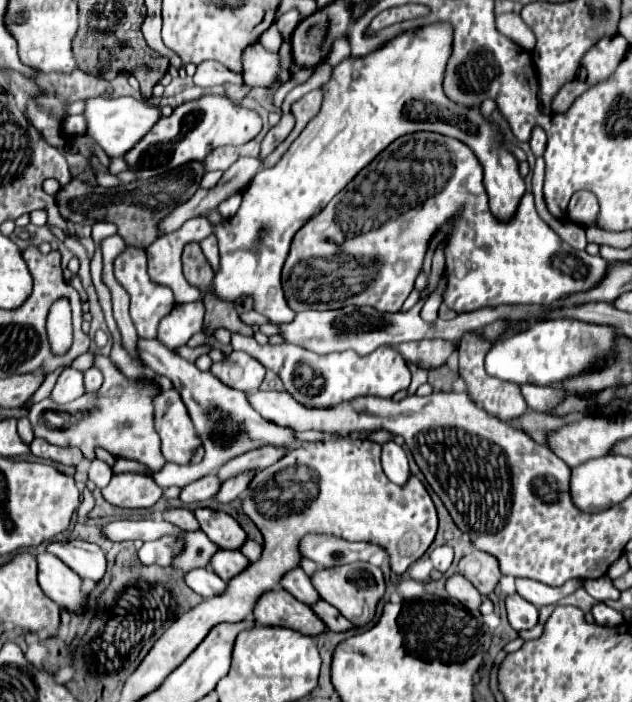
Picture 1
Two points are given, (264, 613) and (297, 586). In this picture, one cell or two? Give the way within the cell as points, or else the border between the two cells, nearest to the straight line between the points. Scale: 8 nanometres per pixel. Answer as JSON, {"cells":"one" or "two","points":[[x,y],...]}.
{"cells":"two","points":[[279,587],[291,593],[291,595],[295,597],[296,600],[302,601],[304,604],[310,606]]}

